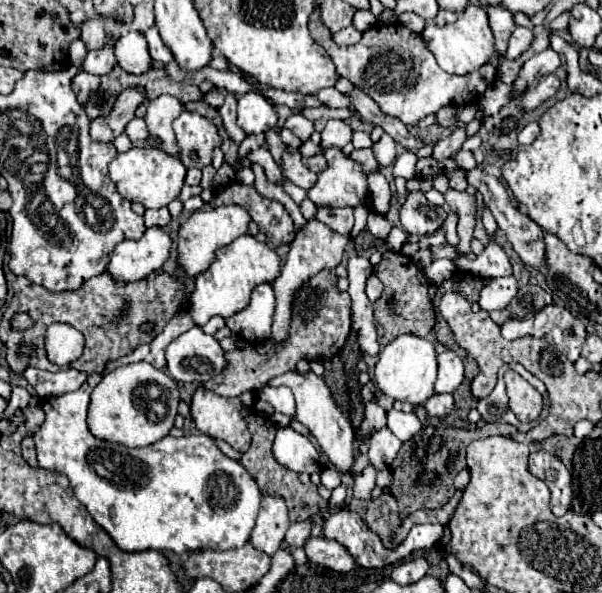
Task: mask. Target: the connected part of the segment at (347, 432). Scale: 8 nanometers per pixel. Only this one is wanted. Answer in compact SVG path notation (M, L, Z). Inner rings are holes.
M288 371L282 373L278 377L272 377L268 381L268 385L286 385L292 389L294 397L296 397L296 419L308 427L310 435L314 435L314 439L318 441L320 449L328 455L330 463L342 471L342 473L350 473L352 461L354 461L354 429L350 419L342 413L342 409L338 407L332 391L328 389L328 385L324 383L322 377L316 377L312 371L300 375L298 371Z

